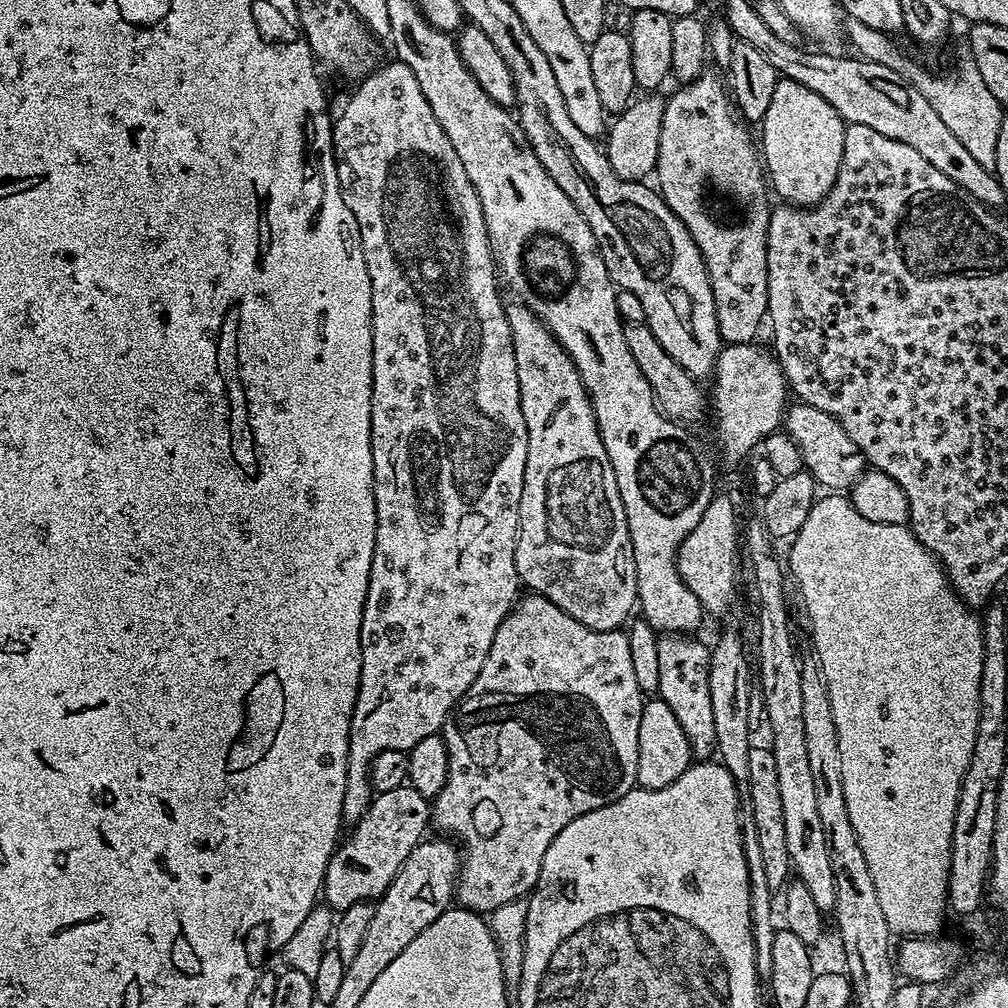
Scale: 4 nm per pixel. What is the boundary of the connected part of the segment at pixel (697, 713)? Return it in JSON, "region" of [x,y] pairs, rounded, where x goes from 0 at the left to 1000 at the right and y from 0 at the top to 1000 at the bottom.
{"region":[[[659,629],[654,632],[653,639],[653,690],[654,693],[669,704],[669,710],[673,716],[677,716],[677,724],[681,724],[681,732],[687,741],[688,751],[691,755],[698,756],[711,745],[708,726],[707,697],[704,694],[704,667],[705,667],[705,646],[703,640],[698,640],[694,635],[687,635],[683,629]]]}

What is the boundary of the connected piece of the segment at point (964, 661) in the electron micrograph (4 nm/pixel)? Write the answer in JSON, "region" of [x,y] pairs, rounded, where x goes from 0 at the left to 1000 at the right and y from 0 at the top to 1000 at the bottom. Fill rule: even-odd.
{"region":[[[814,491],[807,499],[800,518],[796,518],[794,527],[785,533],[785,540],[786,545],[782,548],[782,556],[780,552],[780,563],[785,570],[786,567],[790,570],[790,575],[794,578],[794,595],[798,598],[799,609],[802,610],[802,623],[806,626],[806,643],[810,646],[808,648],[808,654],[813,660],[813,664],[817,670],[819,685],[823,688],[823,696],[827,704],[827,720],[831,720],[831,745],[835,748],[835,784],[839,784],[839,804],[843,804],[843,816],[847,819],[847,827],[851,827],[851,839],[855,839],[855,848],[859,850],[859,859],[863,859],[863,871],[867,871],[867,883],[871,883],[871,896],[875,898],[875,907],[879,911],[883,923],[890,930],[928,930],[932,926],[929,924],[937,917],[937,905],[939,906],[941,904],[940,868],[942,867],[942,853],[944,851],[946,808],[950,800],[950,788],[954,780],[954,772],[958,768],[958,760],[962,760],[962,748],[966,748],[966,728],[970,724],[970,700],[972,699],[972,678],[974,677],[974,653],[976,652],[976,624],[974,622],[973,612],[948,590],[948,586],[944,583],[944,578],[941,577],[940,568],[938,567],[937,563],[925,553],[923,546],[919,546],[919,542],[915,542],[915,538],[911,538],[911,534],[905,529],[904,524],[896,520],[876,520],[875,518],[863,518],[859,514],[855,514],[855,510],[851,510],[846,506],[844,495],[840,491]]]}

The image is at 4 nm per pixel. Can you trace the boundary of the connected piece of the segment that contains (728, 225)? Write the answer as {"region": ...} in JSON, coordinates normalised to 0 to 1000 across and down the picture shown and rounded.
{"region":[[[699,69],[687,82],[672,88],[667,96],[659,99],[649,179],[652,179],[650,182],[661,204],[665,204],[667,211],[679,221],[698,257],[708,292],[715,338],[719,342],[744,341],[751,336],[754,320],[759,320],[762,312],[760,248],[768,202],[762,199],[764,183],[760,178],[760,168],[747,132],[746,135],[742,132],[743,124],[736,118],[715,76],[713,79],[705,69]]]}

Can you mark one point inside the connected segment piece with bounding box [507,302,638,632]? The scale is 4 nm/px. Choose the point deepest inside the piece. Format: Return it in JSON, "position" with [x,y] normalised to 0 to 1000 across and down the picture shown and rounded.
{"position":[569,544]}

